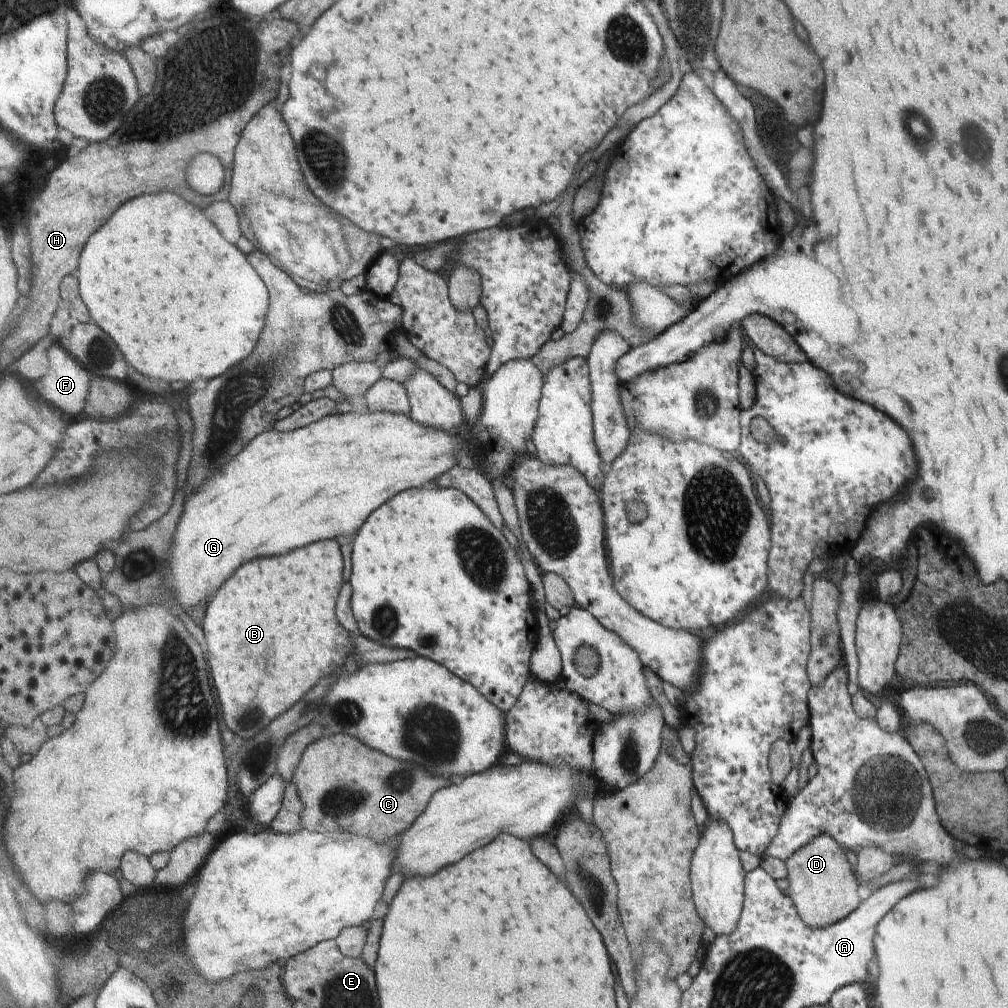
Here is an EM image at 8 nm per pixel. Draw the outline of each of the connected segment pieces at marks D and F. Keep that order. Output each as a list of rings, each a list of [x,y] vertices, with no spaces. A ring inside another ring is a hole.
[[[829,835],[813,837],[784,863],[788,872],[785,893],[793,901],[799,918],[809,928],[820,929],[839,922],[862,901],[857,894],[859,885],[853,869],[847,863],[840,846]]]
[[[55,342],[48,348],[47,356],[50,362],[49,372],[39,380],[33,390],[45,402],[65,412],[71,419],[79,419],[88,412],[87,397],[90,393],[93,376],[90,372],[61,344]]]

